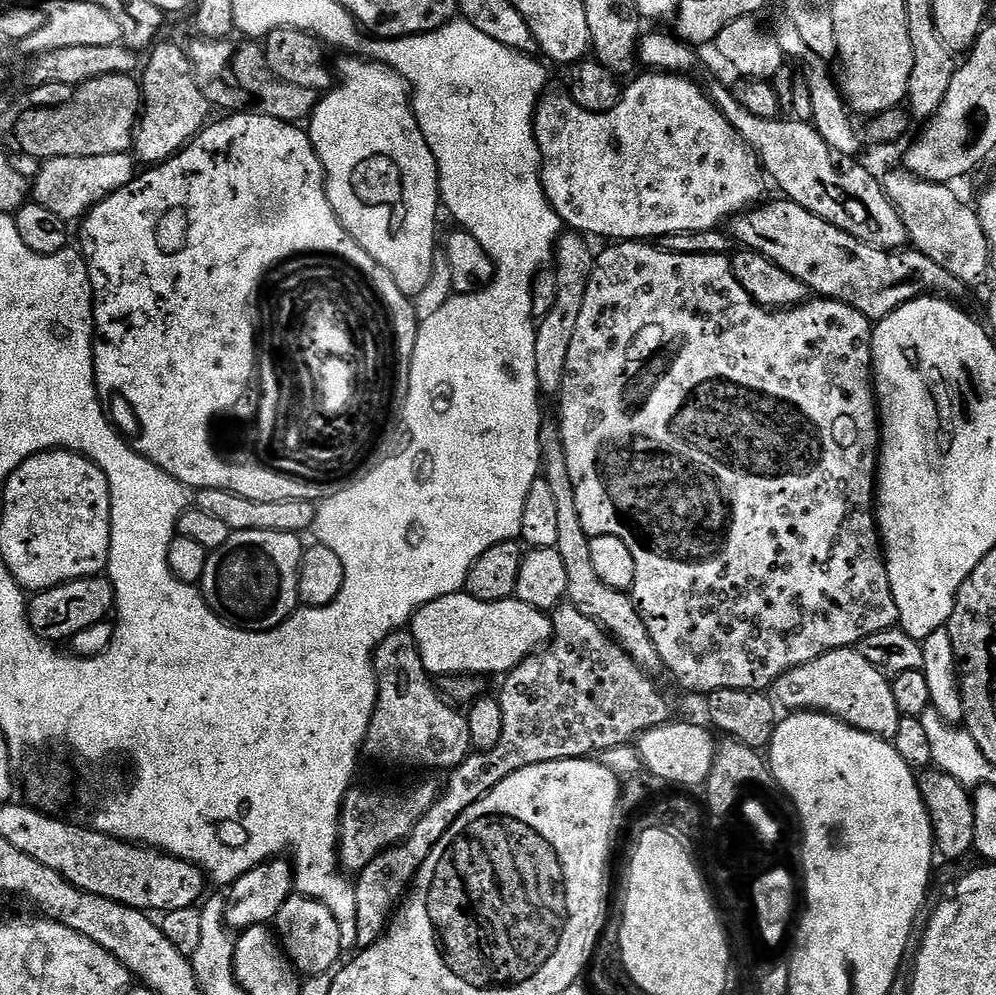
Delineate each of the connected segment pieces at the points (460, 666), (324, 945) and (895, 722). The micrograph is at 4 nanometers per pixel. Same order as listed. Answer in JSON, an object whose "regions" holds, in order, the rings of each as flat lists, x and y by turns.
{"regions":[[[461,590,434,598,434,602,420,607,412,616,410,631,429,676,500,678,515,670,527,656,539,652,552,639,552,621,549,613,526,606,521,600,482,602]],[[294,894,282,906,282,910,278,910,274,931,276,939,280,941,280,947,284,949,289,962,301,977,324,975,327,977,341,963,342,934,338,930,338,922,334,922,334,914,330,914,330,910,322,906,322,902]],[[855,647,823,652,818,658,790,669,777,678,774,696,788,710,824,712,827,716,846,722,851,728,881,736,889,742,898,734,901,714,898,706,894,706,892,681,870,666,870,662,866,662,866,658,862,658]]]}

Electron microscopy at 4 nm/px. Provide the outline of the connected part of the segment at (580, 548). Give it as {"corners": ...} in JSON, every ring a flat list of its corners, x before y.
{"corners":[[541,423,540,426,540,462,542,478,550,485,558,513,558,542,556,549,562,554,562,562,566,569,568,586,567,603,573,604,586,618,590,618,599,628,604,629,615,640,616,645,638,666,649,674,656,674,664,668,662,658,658,658,658,649,654,647,654,638,650,630,646,630,646,622,636,609,636,602,628,592,614,590,614,586,606,586,598,573,594,571,592,555,590,555,590,537,582,530,582,522,578,519,578,501,574,498,574,482,570,482,570,466,566,466,566,450,560,437,559,423]]}

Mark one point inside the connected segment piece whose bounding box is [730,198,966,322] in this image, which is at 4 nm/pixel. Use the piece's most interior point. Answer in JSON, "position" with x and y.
{"position":[834,265]}

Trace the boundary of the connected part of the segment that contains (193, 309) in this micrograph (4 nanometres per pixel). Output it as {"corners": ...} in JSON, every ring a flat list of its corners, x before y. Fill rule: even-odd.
{"corners":[[243,110,237,116,228,116,225,120,209,123,203,132,193,138,188,147,171,156,162,164,149,167,141,171,136,179,132,180,122,190,110,194,98,206,94,206,88,211,88,215,83,217,80,228,79,251,88,264,88,273,92,283,92,323,94,325,94,343,92,345,92,357,94,358,94,370,96,371,96,386,101,393,117,392,122,399,128,403,130,411,136,415,136,420,140,423,140,437,134,440,134,447,137,452,154,466,158,466,166,474,170,474,177,482,184,485,189,490,199,490,201,488,217,488,238,494,242,498,250,498,254,502,286,502,287,500,311,500,319,502,330,498,336,491,334,486,319,488,317,484,300,484,300,480,284,480,284,476,272,476,272,472,264,472,261,468,228,468,228,464,223,464,216,460,212,453,212,448,208,448,208,439,203,438,196,428,196,414,211,415,223,403,233,404,245,399,248,383,253,383,254,377,252,370,254,362,252,360,252,344,258,339,258,333,252,328,252,319,246,314,246,302,252,301,252,291,259,279,259,271,268,268,271,260,280,260,280,256,288,256,288,252,300,252,300,248,331,248,332,252,344,252,344,256,352,256,368,276,372,276,372,283,384,292,388,306,392,304,392,312,395,312,396,331,399,333,400,349,402,362,398,366,398,374,401,375,400,388,404,392,410,390,410,362,414,358,414,346,416,345,416,335,420,332,421,323,415,314,413,301,354,242,354,238,337,221,334,214,334,206,330,206,328,197,328,185,324,183,324,167,318,158,318,154,312,145,312,137,308,135,303,127,288,124,285,120,261,116,252,110]]}

